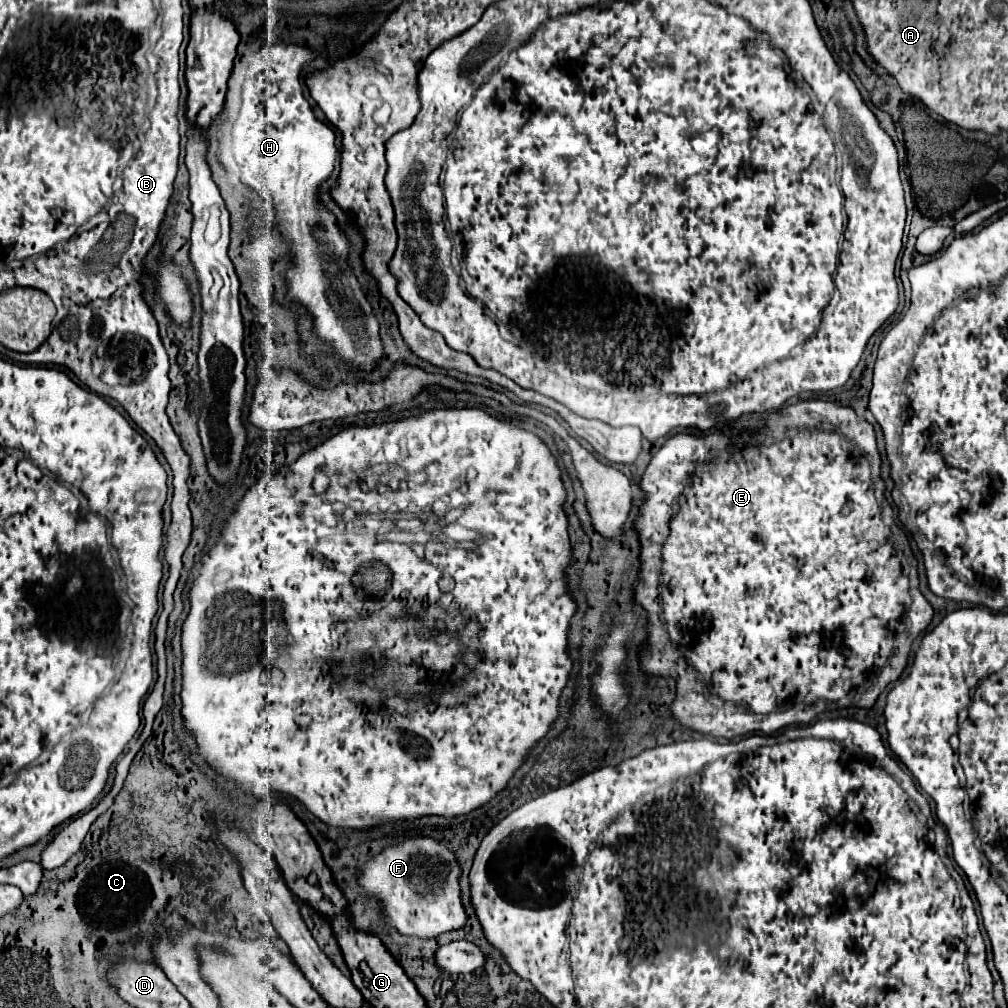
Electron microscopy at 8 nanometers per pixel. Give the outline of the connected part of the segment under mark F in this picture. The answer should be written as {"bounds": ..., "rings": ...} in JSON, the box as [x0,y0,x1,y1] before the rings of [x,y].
{"bounds":[359,836,467,938],"rings":[[[421,836],[389,846],[383,854],[365,862],[359,868],[359,888],[361,894],[379,896],[385,906],[385,918],[403,934],[433,938],[447,930],[463,928],[467,922],[467,914],[461,904],[459,876],[461,870],[453,852],[449,852],[445,844],[435,842],[431,836]]]}

